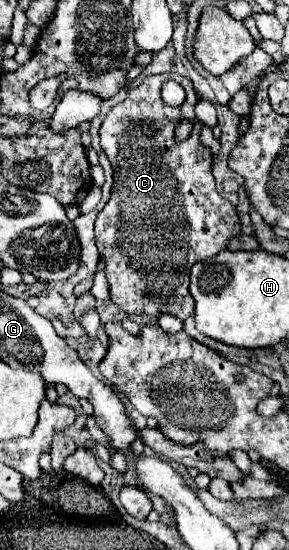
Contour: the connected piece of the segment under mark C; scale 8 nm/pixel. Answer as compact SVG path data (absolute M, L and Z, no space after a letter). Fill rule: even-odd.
M178 73L148 75L136 87L128 89L126 99L110 109L100 127L100 143L114 169L114 187L110 201L96 219L96 245L106 261L110 289L128 289L128 293L122 291L124 295L118 297L120 305L134 305L136 313L144 313L154 321L162 311L182 321L188 319L194 313L194 299L188 291L190 267L224 251L228 241L240 235L236 207L214 187L212 153L200 143L202 123L194 115L196 101L198 97L190 79ZM168 79L178 81L186 91L186 101L180 107L170 107L160 97L160 89ZM180 121L192 123L192 133L184 141L176 141L174 137Z

